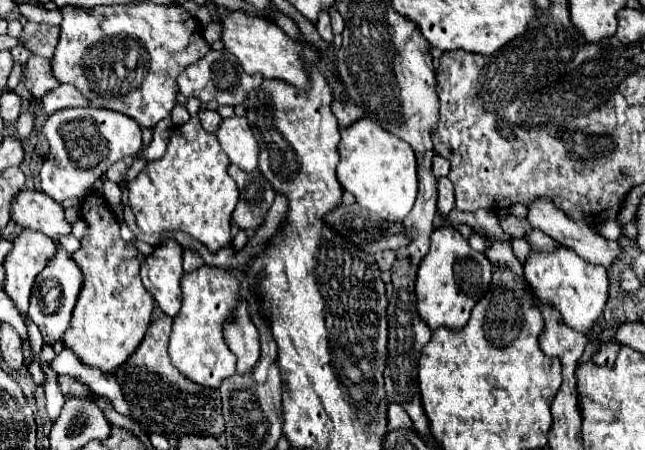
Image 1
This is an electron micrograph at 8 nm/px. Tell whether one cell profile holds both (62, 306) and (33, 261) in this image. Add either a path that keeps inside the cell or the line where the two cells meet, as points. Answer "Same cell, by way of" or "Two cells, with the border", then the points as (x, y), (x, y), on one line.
Two cells, with the border (27, 314), (36, 277), (54, 259), (58, 245)

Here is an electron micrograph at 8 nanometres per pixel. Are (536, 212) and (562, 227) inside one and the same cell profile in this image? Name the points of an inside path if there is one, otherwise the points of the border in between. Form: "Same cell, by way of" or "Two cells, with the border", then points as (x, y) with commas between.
Same cell, by way of (546, 221)

